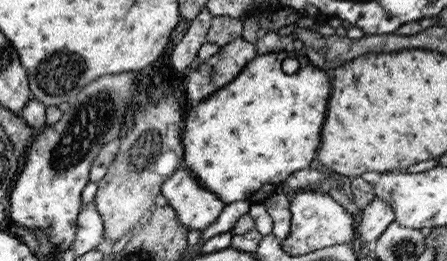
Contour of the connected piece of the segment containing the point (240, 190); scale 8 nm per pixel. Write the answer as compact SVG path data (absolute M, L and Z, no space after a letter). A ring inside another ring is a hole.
M286 49L256 56L234 81L190 109L181 166L188 165L186 169L225 205L236 201L262 203L292 173L310 168L322 139L328 99L328 71L303 59L302 53ZM288 57L302 61L293 74L282 70L282 61Z

